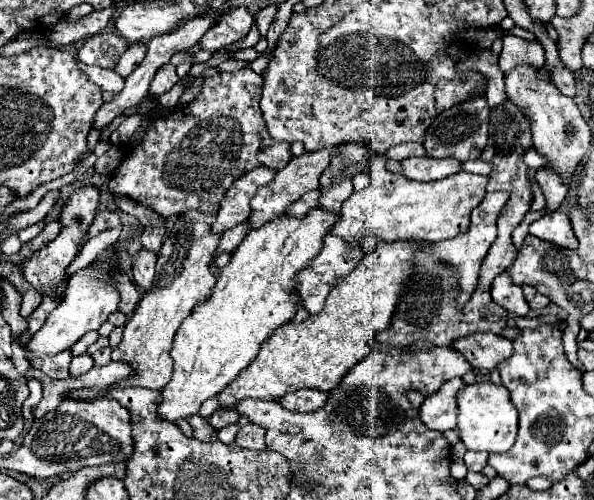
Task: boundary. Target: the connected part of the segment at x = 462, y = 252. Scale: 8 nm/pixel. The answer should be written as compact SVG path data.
M504 191L486 193L484 201L472 211L472 225L470 225L470 229L468 229L464 235L458 235L458 237L454 237L454 239L440 241L440 243L426 244L426 247L424 247L426 253L438 255L440 259L444 259L444 261L452 267L452 271L456 271L456 273L460 275L462 293L460 293L460 297L458 297L458 307L462 307L462 305L470 299L470 295L472 295L472 291L474 291L474 287L476 287L480 265L482 265L484 257L488 255L490 245L492 245L494 239L496 239L496 219L498 219L502 207L506 205L506 201L508 201L508 193L504 193Z

